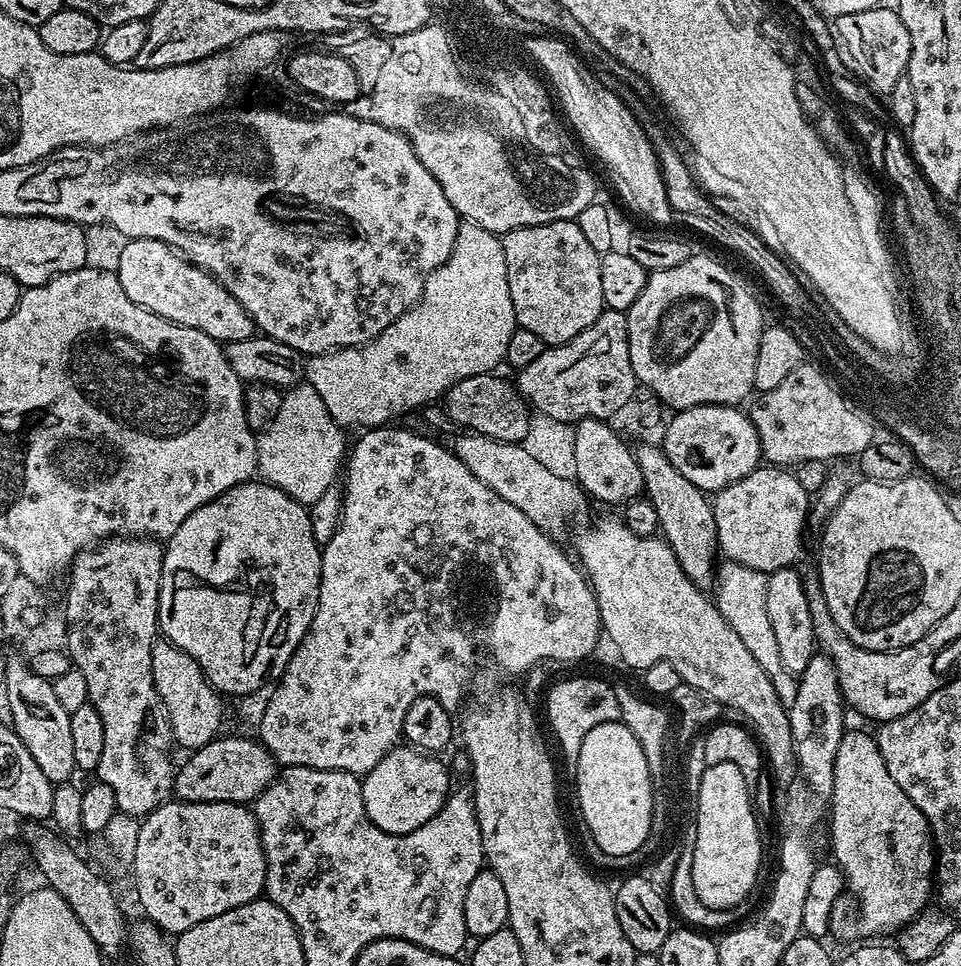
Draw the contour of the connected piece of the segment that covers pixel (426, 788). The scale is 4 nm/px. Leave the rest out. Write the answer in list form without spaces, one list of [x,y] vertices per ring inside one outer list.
[[[397,746],[362,776],[362,798],[366,814],[382,830],[392,836],[405,836],[410,830],[418,830],[448,801],[452,780],[444,764],[435,755],[411,746]]]

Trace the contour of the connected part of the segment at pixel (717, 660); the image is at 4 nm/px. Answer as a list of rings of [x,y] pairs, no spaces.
[[[619,515],[604,516],[593,528],[586,529],[577,538],[576,552],[579,567],[587,576],[592,592],[596,595],[603,635],[616,647],[617,654],[637,670],[654,666],[654,662],[670,662],[670,666],[678,670],[683,683],[716,699],[725,709],[733,708],[745,716],[743,719],[750,725],[751,731],[758,737],[761,749],[766,753],[766,764],[773,777],[781,776],[784,780],[795,777],[798,769],[790,718],[787,707],[774,690],[774,682],[770,682],[766,670],[758,666],[754,654],[746,650],[742,638],[738,638],[738,634],[730,630],[726,618],[722,618],[715,603],[709,597],[707,600],[702,589],[694,586],[690,578],[686,578],[682,566],[678,566],[678,558],[674,558],[674,550],[670,550],[668,541],[659,535],[634,534],[634,530],[627,528]]]

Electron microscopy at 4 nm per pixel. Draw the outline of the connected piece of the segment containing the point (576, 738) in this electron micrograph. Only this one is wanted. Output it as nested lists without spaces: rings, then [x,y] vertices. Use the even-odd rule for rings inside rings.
[[[572,676],[560,678],[547,689],[548,724],[568,759],[568,768],[574,770],[578,766],[578,754],[582,750],[582,738],[594,730],[594,726],[602,726],[606,722],[620,720],[618,700],[615,698],[615,687],[596,676]]]

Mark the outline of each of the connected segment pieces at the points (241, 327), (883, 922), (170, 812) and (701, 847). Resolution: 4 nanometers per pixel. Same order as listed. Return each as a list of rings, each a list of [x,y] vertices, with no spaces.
[[[154,238],[128,240],[115,271],[126,298],[162,318],[187,328],[202,330],[224,344],[250,338],[254,325],[250,314],[205,268],[185,258],[166,242]]]
[[[845,731],[842,742],[838,742],[838,758],[834,758],[834,786],[832,787],[832,799],[830,801],[830,820],[832,816],[832,856],[841,872],[844,874],[844,892],[838,898],[838,902],[834,902],[834,910],[830,910],[830,918],[828,919],[828,931],[831,939],[836,940],[856,940],[852,942],[868,942],[873,938],[884,938],[887,932],[891,934],[899,933],[910,921],[925,911],[928,900],[928,892],[934,888],[934,873],[936,871],[936,852],[934,851],[934,841],[932,839],[932,830],[928,827],[928,820],[922,814],[922,810],[918,810],[918,806],[914,806],[914,802],[910,802],[910,798],[902,790],[902,786],[898,786],[898,782],[894,782],[894,778],[890,778],[890,770],[886,770],[886,762],[880,753],[880,747],[876,745],[875,735],[868,732],[852,732]]]
[[[175,798],[159,804],[153,812],[139,821],[140,829],[134,846],[134,854],[130,858],[132,876],[136,879],[136,896],[140,899],[140,908],[145,917],[151,920],[165,934],[179,934],[198,926],[198,922],[206,922],[210,918],[218,918],[218,914],[226,914],[226,910],[234,910],[238,906],[246,906],[246,902],[261,899],[266,882],[266,858],[262,850],[260,827],[256,821],[256,813],[248,804],[234,802],[186,802]]]
[[[718,762],[705,767],[697,794],[697,841],[694,844],[694,894],[699,894],[716,911],[739,909],[745,899],[753,895],[756,879],[760,876],[760,837],[762,831],[756,821],[757,809],[752,799],[752,789],[734,762]]]

